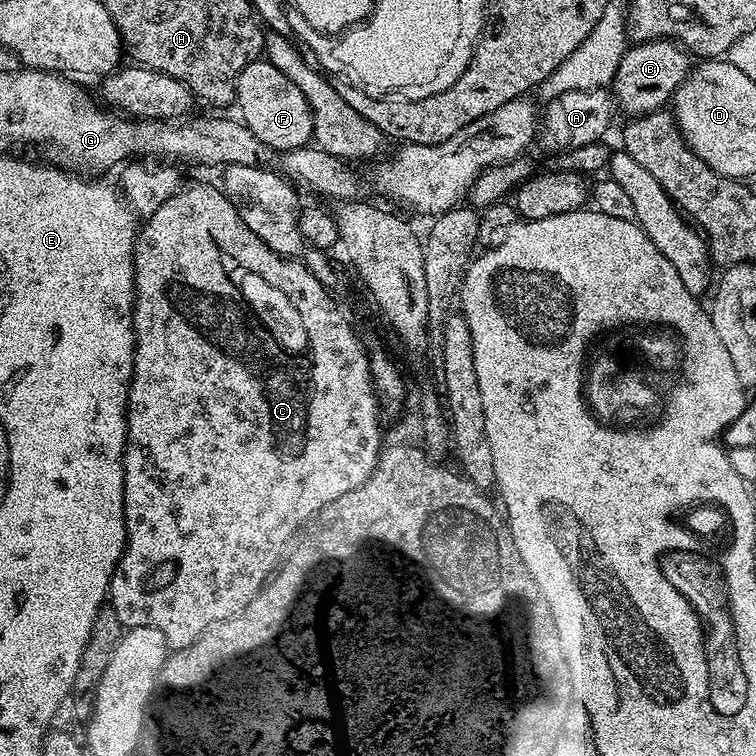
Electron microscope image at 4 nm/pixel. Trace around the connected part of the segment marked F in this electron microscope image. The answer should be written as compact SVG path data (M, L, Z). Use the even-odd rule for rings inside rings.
M261 58L250 62L242 74L238 74L236 79L236 103L235 111L238 110L239 119L266 146L270 146L278 154L283 154L303 148L312 140L314 130L314 118L306 98L302 98L302 90L278 70L266 58Z

